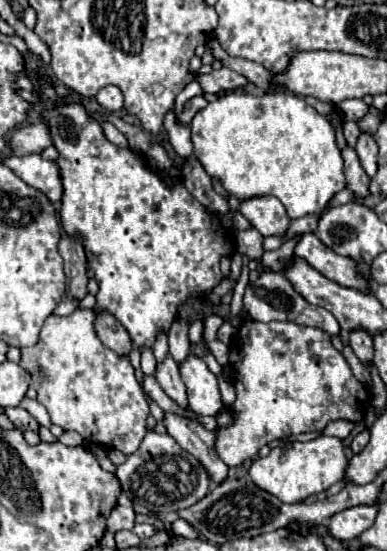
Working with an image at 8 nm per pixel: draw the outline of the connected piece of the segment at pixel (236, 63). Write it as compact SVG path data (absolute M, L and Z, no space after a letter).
M213 38L211 42L207 42L207 44L213 48L215 58L221 60L225 68L231 68L231 70L235 70L237 74L243 74L245 78L249 78L249 82L253 82L253 84L259 86L261 90L273 90L273 88L271 88L271 82L269 82L271 72L265 70L261 64L251 62L251 60L245 60L245 58L233 58L233 56L229 56L229 54L219 46L219 42L217 42L215 38Z

